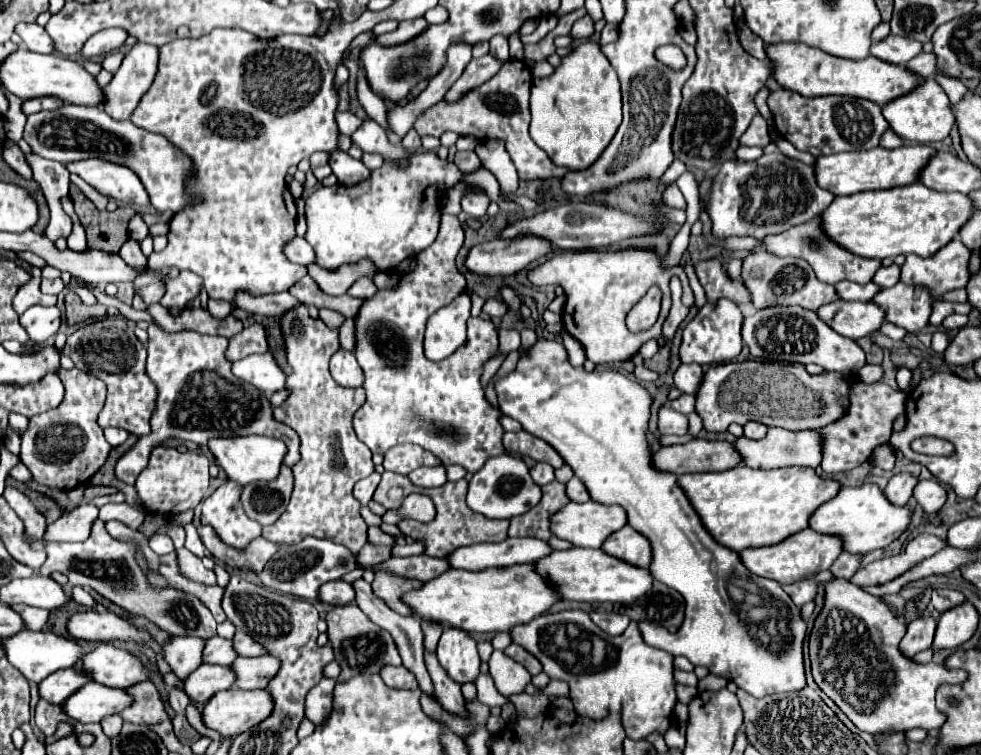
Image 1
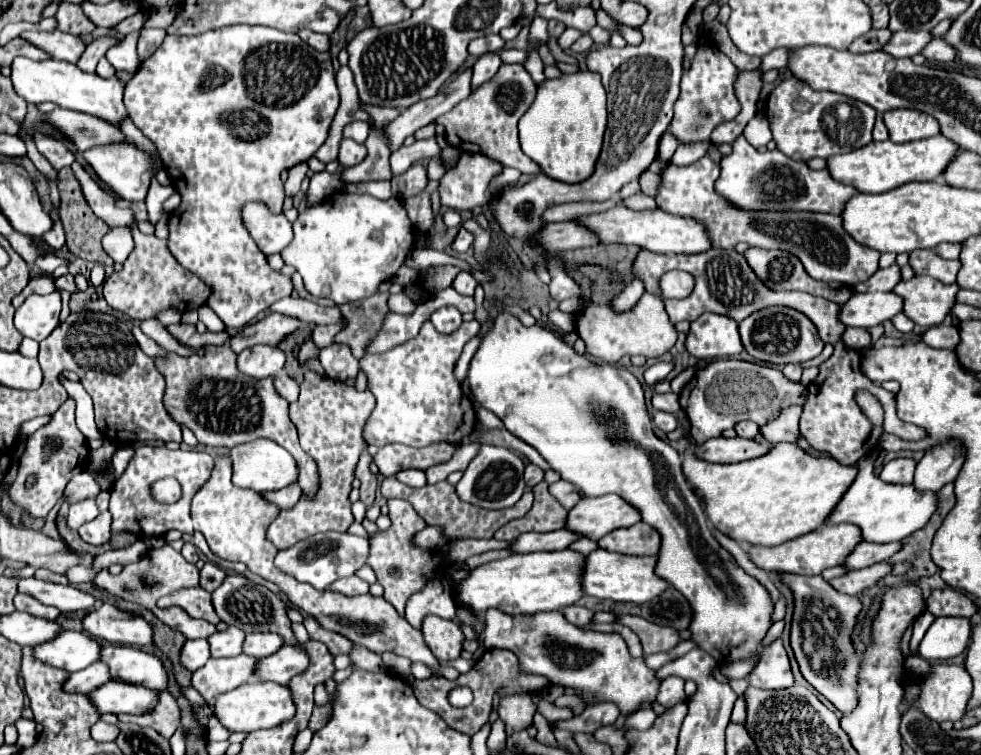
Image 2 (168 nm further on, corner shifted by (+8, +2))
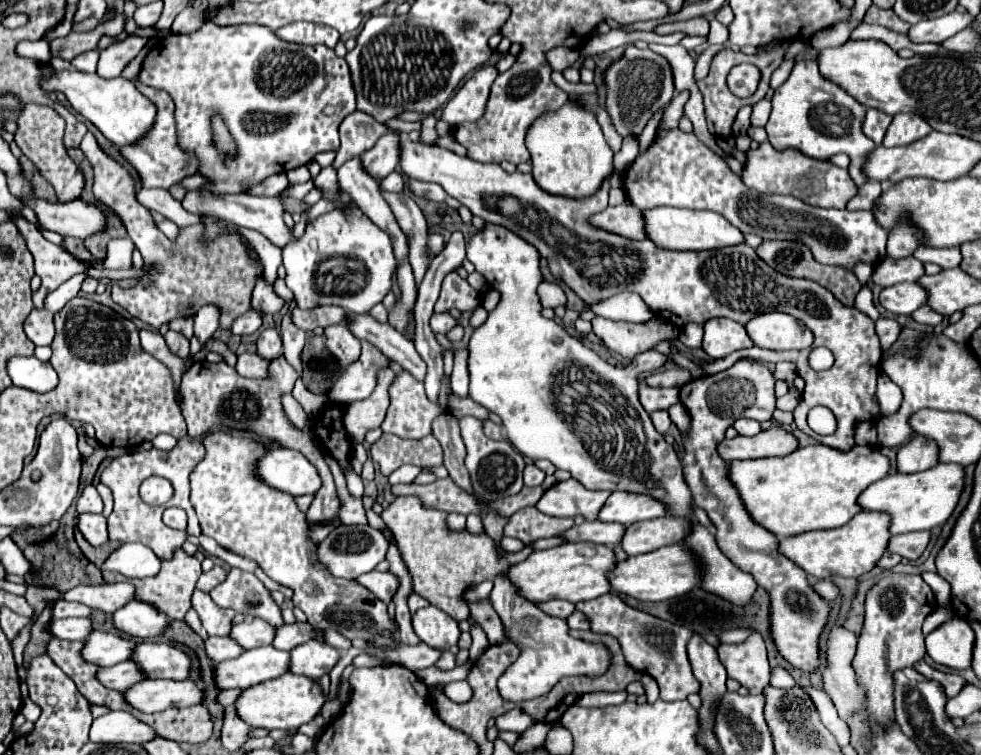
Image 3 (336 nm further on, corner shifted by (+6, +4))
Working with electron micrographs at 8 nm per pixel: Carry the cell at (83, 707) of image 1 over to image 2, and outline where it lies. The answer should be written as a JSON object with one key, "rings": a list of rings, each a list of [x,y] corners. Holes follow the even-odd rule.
{"rings":[[[107,681],[105,685],[99,685],[89,693],[89,699],[93,707],[105,715],[105,713],[147,713],[151,705],[157,701],[157,691],[151,691],[141,685],[125,683],[125,681]]]}

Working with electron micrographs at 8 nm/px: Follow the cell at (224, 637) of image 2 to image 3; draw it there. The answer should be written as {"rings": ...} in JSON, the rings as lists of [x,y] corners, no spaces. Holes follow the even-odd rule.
{"rings":[[[251,619],[251,623],[243,621],[235,625],[231,637],[237,639],[237,643],[241,643],[245,649],[255,649],[261,645],[271,645],[275,639],[275,631],[277,627],[265,623],[263,619]]]}

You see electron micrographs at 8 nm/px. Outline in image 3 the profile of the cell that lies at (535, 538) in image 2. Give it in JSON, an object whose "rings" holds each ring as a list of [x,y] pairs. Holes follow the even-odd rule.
{"rings":[[[583,523],[575,525],[569,535],[563,535],[567,541],[591,541],[591,543],[603,543],[603,545],[621,545],[621,539],[625,535],[625,525],[621,523]]]}

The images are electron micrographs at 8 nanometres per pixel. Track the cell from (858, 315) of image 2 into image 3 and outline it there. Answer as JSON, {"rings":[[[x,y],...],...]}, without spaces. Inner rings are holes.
{"rings":[[[913,281],[885,287],[879,295],[879,303],[895,315],[911,315],[915,309],[925,305],[927,297],[927,289]]]}

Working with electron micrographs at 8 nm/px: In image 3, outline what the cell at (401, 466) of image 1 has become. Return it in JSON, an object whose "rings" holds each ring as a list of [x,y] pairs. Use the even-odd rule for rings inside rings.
{"rings":[[[383,433],[381,439],[371,445],[369,457],[373,459],[373,463],[379,465],[379,471],[383,475],[393,473],[405,463],[417,467],[435,467],[443,463],[441,445],[437,443],[437,439],[433,439],[433,435],[427,435],[417,441],[409,441],[397,435]]]}

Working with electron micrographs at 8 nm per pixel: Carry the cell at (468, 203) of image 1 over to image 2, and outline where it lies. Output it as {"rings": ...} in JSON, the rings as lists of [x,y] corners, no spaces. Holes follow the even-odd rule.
{"rings":[[[463,153],[455,169],[443,175],[439,193],[443,207],[471,211],[487,205],[487,185],[501,169],[499,163],[481,153]]]}

